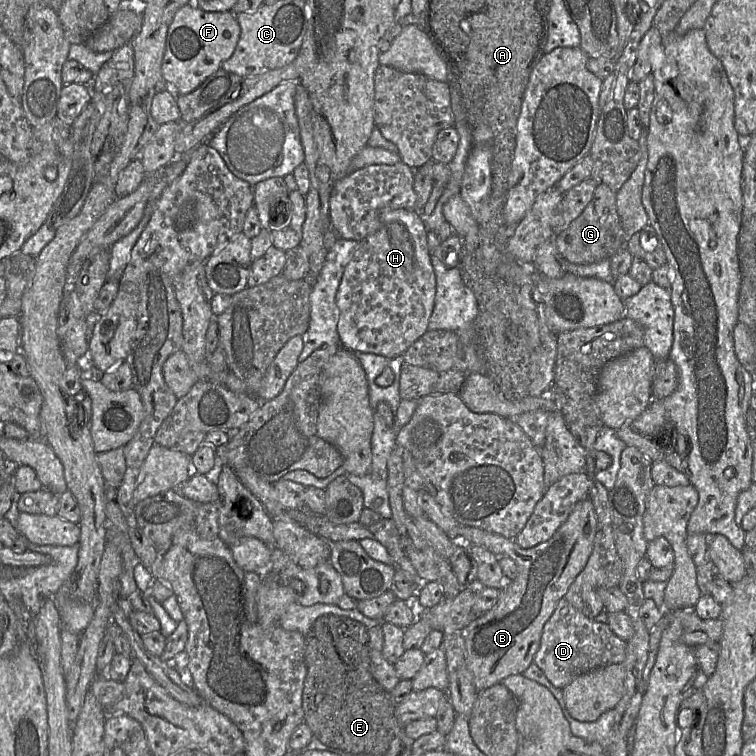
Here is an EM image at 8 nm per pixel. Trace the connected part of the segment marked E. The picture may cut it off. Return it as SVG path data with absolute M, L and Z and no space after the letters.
M319 617L306 636L305 662L307 675L302 707L304 723L311 729L314 738L326 746L351 754L384 755L403 726L395 715L396 703L372 675L368 628L347 617Z

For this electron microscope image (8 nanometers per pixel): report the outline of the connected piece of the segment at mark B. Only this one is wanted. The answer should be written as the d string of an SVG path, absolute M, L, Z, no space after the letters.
M590 498L582 500L574 506L565 523L551 539L533 548L524 549L518 545L515 539L508 539L478 528L461 527L459 529L459 539L452 540L463 542L466 545L483 546L497 557L508 556L515 561L518 568L516 578L504 584L496 604L486 613L477 616L464 631L466 663L477 691L500 684L508 676L523 674L533 662L540 646L544 625L552 616L560 599L566 595L571 584L586 566L598 529L596 512Z

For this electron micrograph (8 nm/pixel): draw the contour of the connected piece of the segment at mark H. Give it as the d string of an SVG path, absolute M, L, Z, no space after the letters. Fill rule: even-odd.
M383 208L381 227L359 242L345 268L336 303L340 311L337 331L341 347L354 353L365 352L394 358L404 354L428 331L437 292L436 275L428 246L428 229L420 212L407 209Z

